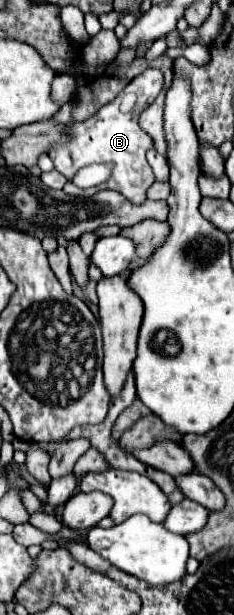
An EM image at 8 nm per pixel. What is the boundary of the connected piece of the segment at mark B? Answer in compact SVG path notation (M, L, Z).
M147 69L141 75L137 75L117 97L115 101L107 103L103 109L99 109L91 119L79 121L79 123L71 123L69 131L71 131L71 141L63 143L63 145L55 145L49 153L49 157L55 163L55 169L65 175L67 185L63 187L65 193L69 195L81 195L81 197L89 197L93 193L97 193L99 189L79 189L73 185L73 177L81 167L93 165L93 163L113 163L111 169L111 177L109 177L109 189L119 191L123 197L127 197L131 203L139 205L145 201L145 191L153 185L155 177L153 171L145 159L147 151L153 149L153 139L139 127L137 119L139 115L155 101L155 97L159 95L159 91L163 89L163 73L159 73L157 69Z

